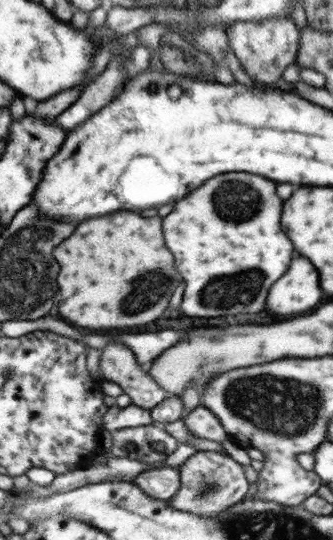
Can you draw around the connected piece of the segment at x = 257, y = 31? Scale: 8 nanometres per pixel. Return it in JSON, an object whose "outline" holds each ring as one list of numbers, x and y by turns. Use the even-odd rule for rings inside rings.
{"outline":[[287,16,270,18,263,22,237,21,229,23,225,30,229,39,229,46,235,52,243,70,259,85,277,82,283,77,288,66,296,64,300,51,300,31,293,20]]}

